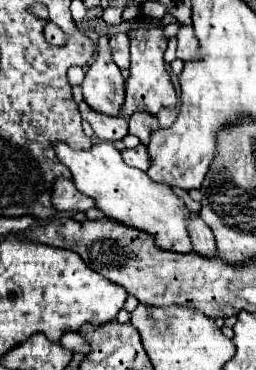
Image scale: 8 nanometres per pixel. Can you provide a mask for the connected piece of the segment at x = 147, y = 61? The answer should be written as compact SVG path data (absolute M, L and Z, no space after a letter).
M150 24L150 28L144 30L134 30L128 36L130 36L130 68L126 78L126 96L120 114L124 118L130 118L130 114L142 110L156 116L162 106L172 108L176 104L176 92L170 82L166 62L162 58L168 40L162 36L162 28L156 28L154 24Z

